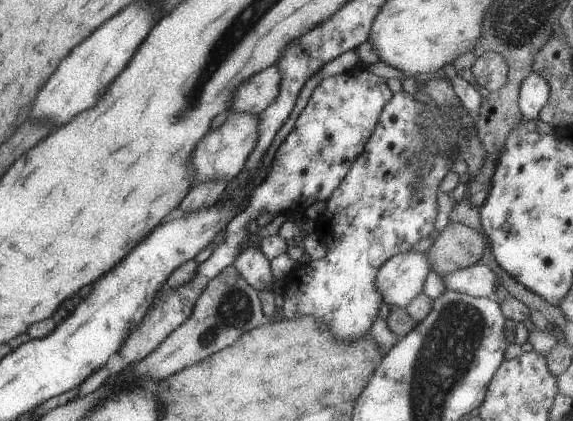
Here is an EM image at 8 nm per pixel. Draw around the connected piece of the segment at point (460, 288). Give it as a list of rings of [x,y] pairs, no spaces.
[[[473,264],[441,276],[445,290],[453,290],[476,298],[488,298],[498,285],[497,274],[484,264]]]

